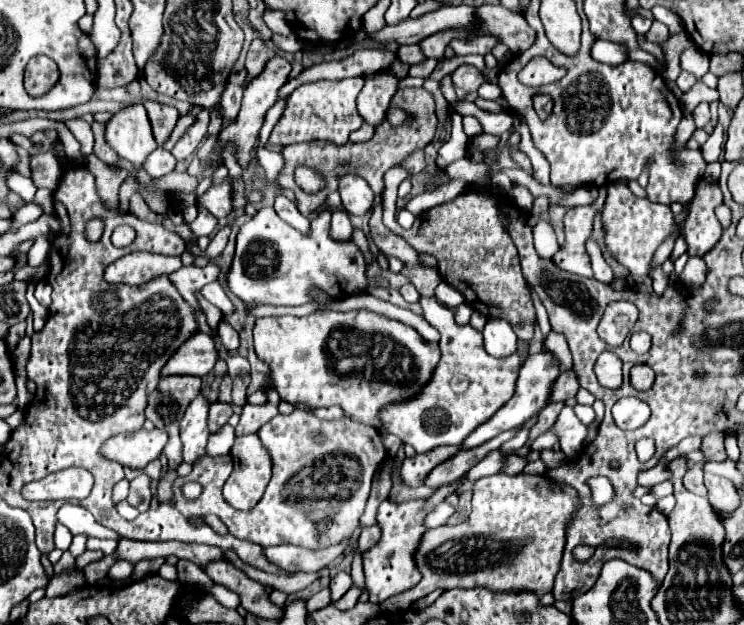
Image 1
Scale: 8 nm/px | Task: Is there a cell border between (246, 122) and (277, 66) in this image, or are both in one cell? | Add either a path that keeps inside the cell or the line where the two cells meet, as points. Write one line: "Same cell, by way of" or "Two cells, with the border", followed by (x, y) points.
Same cell, by way of (257, 92)

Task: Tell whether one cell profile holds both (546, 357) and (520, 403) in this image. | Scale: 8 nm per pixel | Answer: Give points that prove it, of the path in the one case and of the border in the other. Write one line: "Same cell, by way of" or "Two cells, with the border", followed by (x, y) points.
Same cell, by way of (538, 371), (538, 389)

